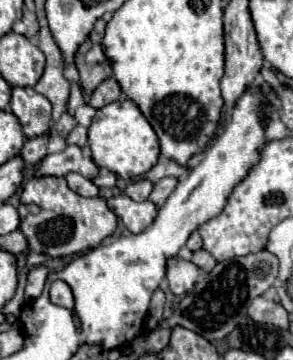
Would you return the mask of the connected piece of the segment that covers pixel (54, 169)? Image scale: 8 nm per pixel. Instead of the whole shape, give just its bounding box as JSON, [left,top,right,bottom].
[36,146,98,178]

